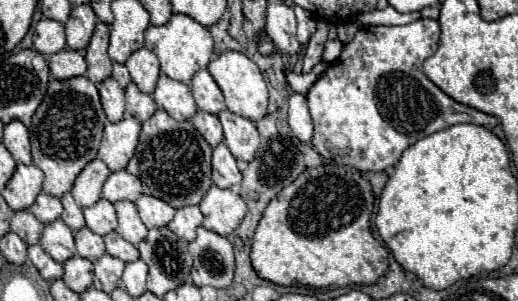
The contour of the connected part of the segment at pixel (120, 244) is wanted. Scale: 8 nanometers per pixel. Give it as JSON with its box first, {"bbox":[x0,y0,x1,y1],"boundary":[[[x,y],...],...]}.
{"bbox":[104,233,140,263],"boundary":[[[118,233],[104,235],[104,243],[106,243],[106,253],[112,255],[112,257],[118,257],[124,263],[136,261],[140,257],[138,249],[132,243],[128,243],[126,239],[122,239]]]}

